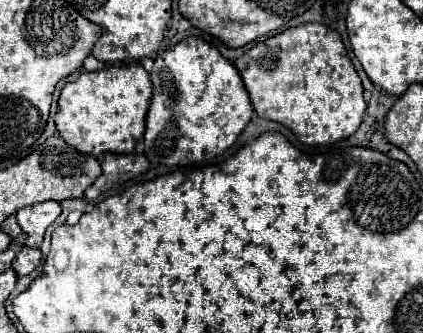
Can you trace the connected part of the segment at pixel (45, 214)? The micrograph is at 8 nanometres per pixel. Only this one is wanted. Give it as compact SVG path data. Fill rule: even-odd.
M45 201L39 205L23 207L17 211L17 221L27 235L27 245L29 247L39 247L45 235L45 229L59 217L61 205L55 201Z

